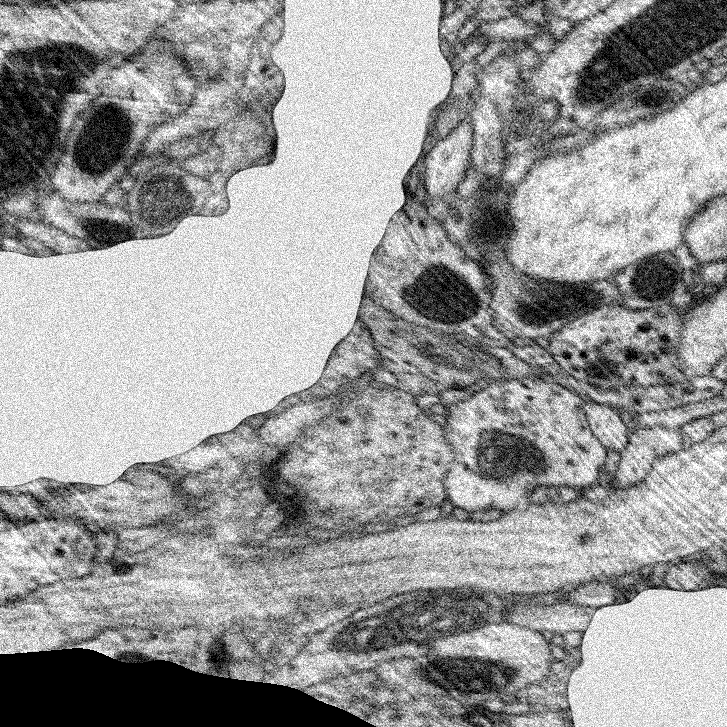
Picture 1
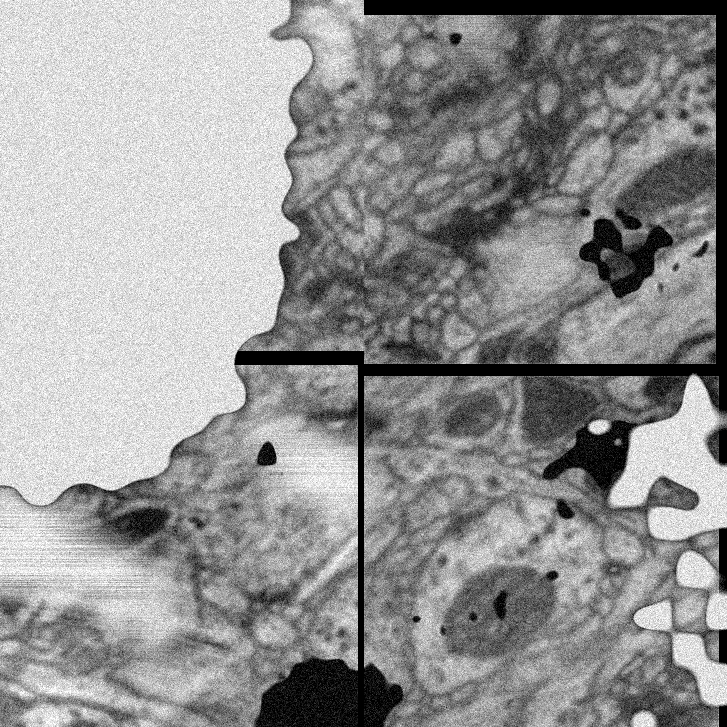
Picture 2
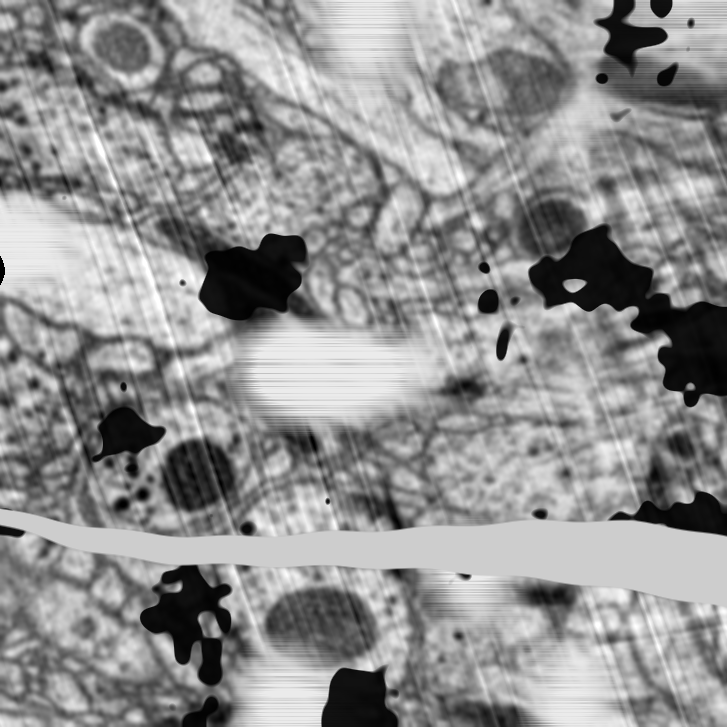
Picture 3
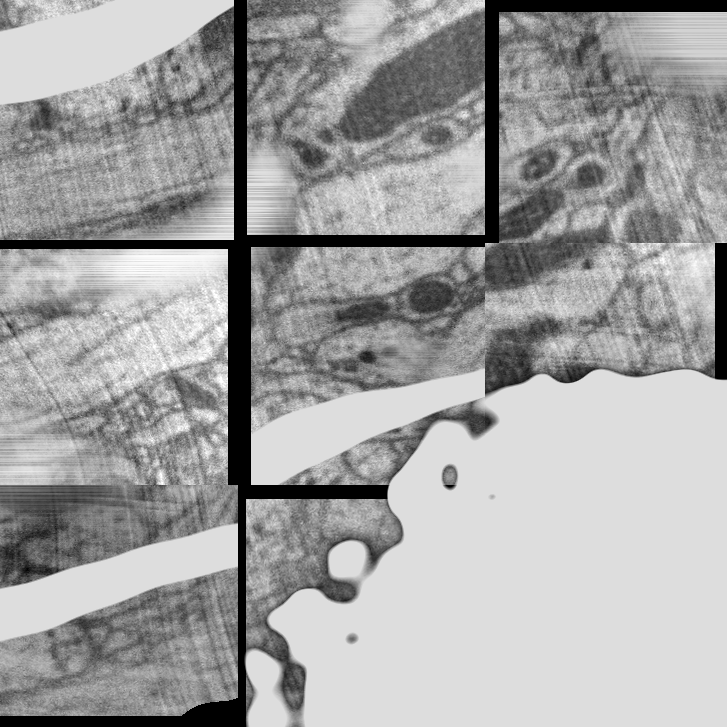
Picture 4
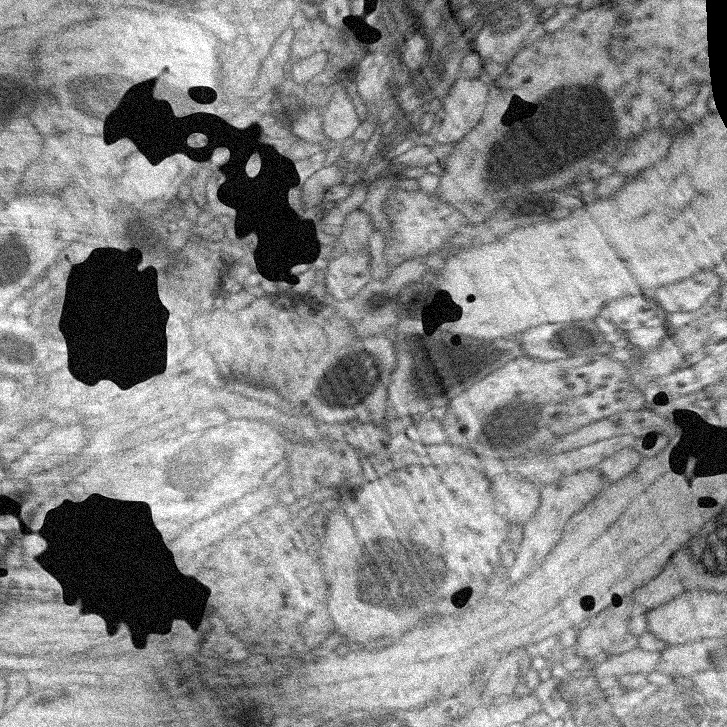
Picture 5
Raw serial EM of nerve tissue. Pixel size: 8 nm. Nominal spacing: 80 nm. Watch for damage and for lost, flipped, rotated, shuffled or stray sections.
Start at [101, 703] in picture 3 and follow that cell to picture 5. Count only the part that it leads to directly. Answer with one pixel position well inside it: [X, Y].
[610, 631]

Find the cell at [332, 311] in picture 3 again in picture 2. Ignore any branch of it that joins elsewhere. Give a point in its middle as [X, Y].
[473, 306]

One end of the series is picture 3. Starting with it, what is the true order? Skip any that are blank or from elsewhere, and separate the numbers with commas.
3, 2, 5, 1, 4

